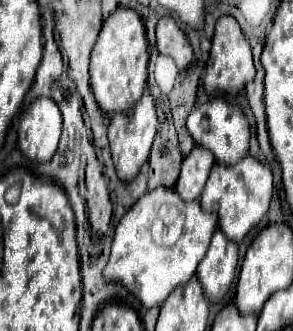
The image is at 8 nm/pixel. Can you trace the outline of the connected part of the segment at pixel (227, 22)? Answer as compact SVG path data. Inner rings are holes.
M221 16L215 24L215 34L211 40L211 52L209 52L209 60L207 60L207 74L205 74L205 90L211 94L217 88L229 94L237 94L247 82L251 82L255 78L255 66L253 66L253 58L251 58L251 46L245 38L245 34L241 32L237 20L233 16Z

